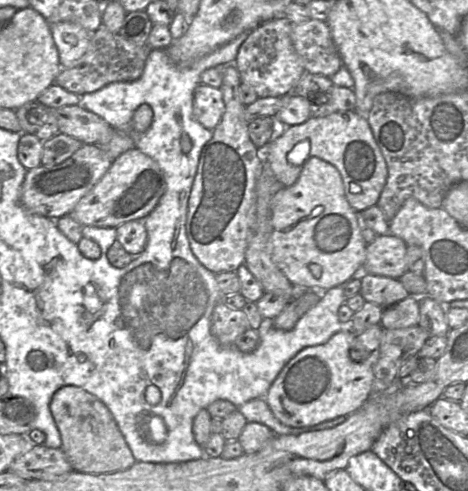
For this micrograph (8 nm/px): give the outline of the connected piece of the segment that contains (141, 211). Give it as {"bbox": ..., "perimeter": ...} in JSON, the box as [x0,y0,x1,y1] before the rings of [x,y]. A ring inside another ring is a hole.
{"bbox":[70,147,166,227],"perimeter":[[[134,147],[116,158],[105,175],[76,204],[70,215],[82,226],[113,227],[145,219],[164,194],[166,183],[159,165]]]}

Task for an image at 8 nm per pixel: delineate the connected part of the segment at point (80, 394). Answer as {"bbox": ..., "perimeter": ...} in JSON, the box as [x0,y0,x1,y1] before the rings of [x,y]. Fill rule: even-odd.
{"bbox":[50,386,137,473],"perimeter":[[[63,386],[54,393],[50,409],[61,435],[62,449],[74,471],[112,473],[127,470],[137,462],[112,413],[93,394],[78,386]]]}

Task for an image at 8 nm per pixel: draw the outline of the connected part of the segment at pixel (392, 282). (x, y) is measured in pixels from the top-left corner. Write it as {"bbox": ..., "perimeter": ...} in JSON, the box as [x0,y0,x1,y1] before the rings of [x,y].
{"bbox":[359,274,410,308],"perimeter":[[[364,274],[359,294],[366,302],[388,308],[410,296],[399,279]]]}

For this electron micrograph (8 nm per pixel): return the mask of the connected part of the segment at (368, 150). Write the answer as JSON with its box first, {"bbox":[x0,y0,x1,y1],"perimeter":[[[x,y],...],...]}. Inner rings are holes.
{"bbox":[259,111,387,212],"perimeter":[[[355,111],[311,117],[302,124],[282,127],[259,151],[283,187],[292,186],[297,181],[303,164],[310,158],[316,157],[329,162],[339,171],[346,199],[356,212],[377,204],[387,180],[387,164],[368,120]]]}

